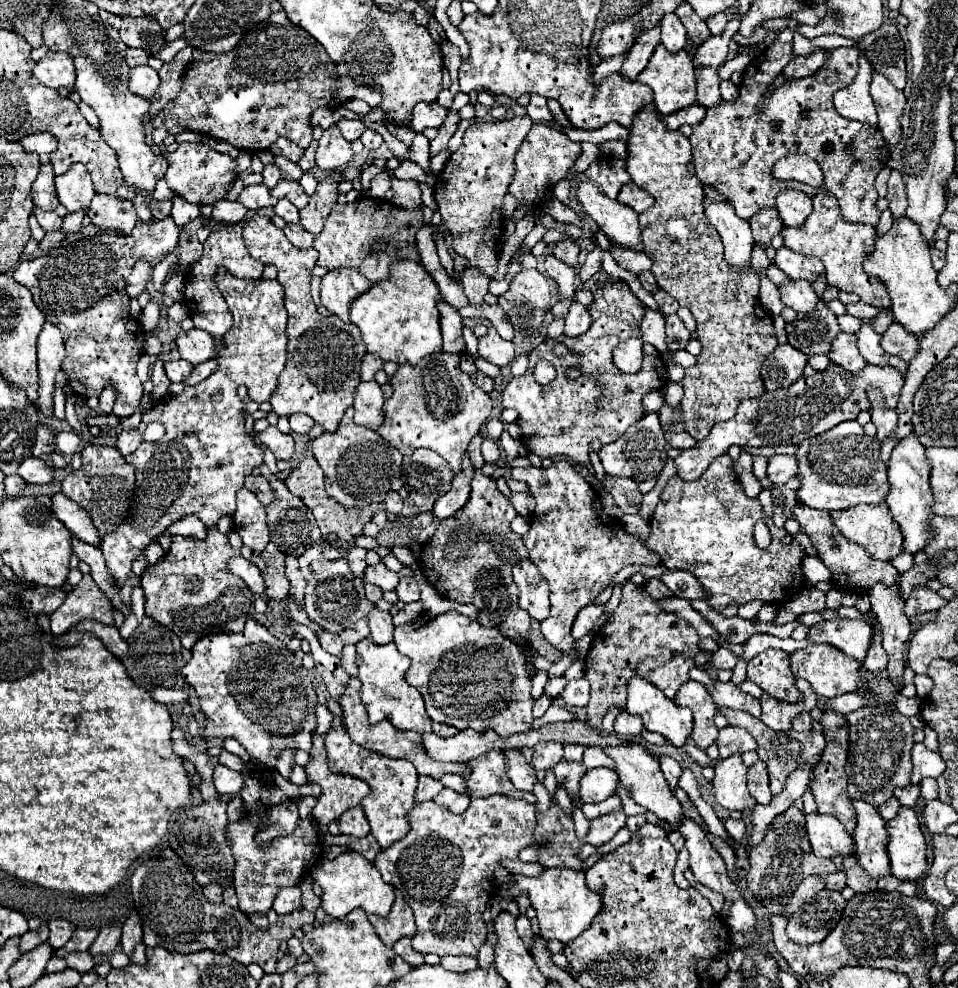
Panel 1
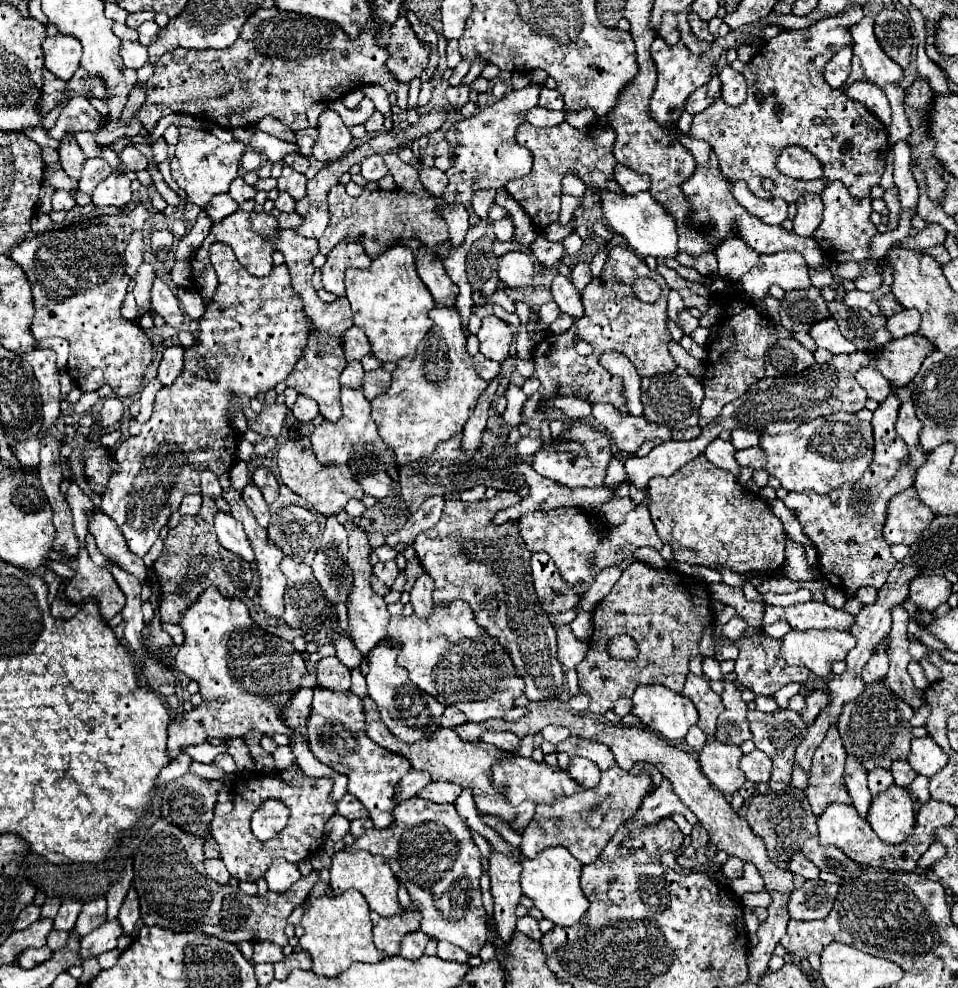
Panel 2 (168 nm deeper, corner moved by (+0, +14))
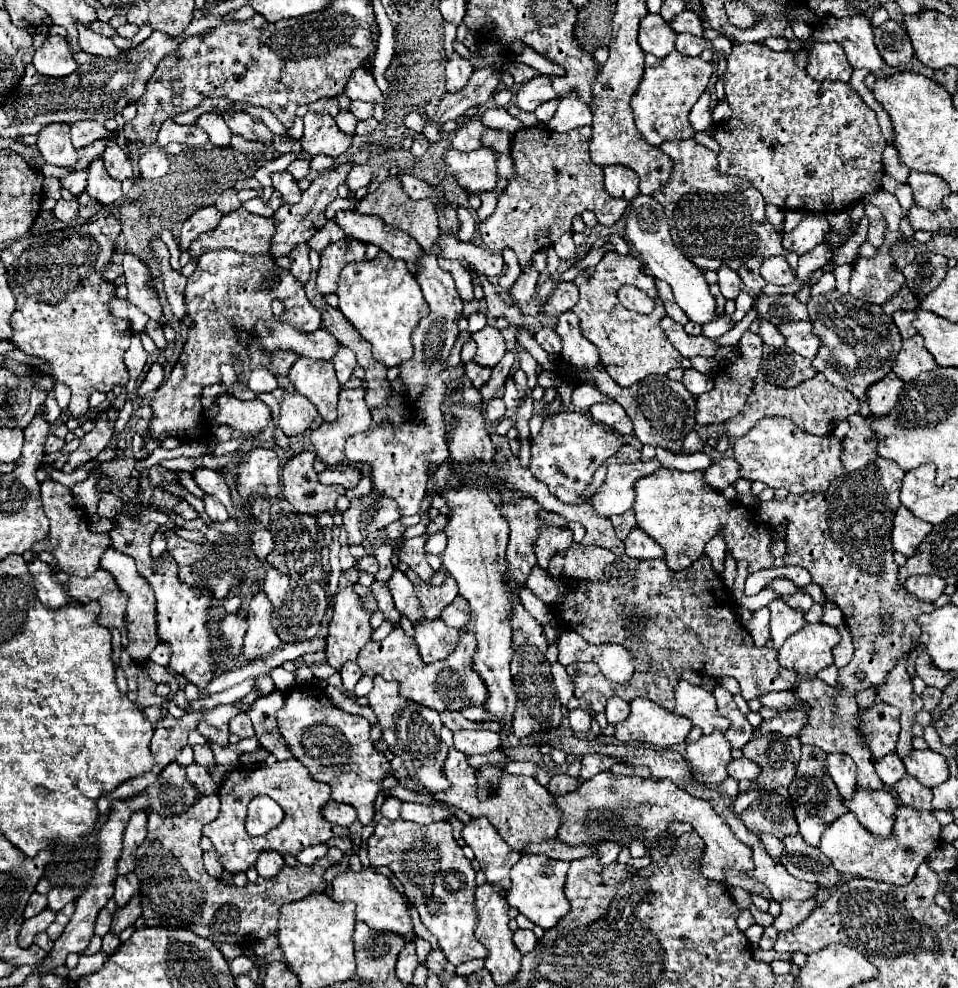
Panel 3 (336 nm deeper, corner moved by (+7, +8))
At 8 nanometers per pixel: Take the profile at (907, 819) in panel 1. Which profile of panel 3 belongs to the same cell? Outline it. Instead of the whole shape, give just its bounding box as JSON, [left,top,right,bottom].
[843,789,897,835]

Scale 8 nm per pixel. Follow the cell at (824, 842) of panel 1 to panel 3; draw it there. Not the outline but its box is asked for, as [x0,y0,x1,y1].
[821,805,941,885]

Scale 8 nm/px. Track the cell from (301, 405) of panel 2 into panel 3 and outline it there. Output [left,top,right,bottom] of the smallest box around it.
[277,393,317,437]

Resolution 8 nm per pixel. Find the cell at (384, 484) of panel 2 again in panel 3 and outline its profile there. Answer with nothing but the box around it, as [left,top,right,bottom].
[317,465,361,489]

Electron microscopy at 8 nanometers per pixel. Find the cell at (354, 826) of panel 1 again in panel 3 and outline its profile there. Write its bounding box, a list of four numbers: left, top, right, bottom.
[321,801,357,827]

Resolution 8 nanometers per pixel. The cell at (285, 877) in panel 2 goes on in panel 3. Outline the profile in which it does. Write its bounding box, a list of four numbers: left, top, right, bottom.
[255,851,285,879]

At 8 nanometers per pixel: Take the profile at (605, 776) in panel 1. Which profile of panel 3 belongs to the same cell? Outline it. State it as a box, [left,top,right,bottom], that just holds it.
[547,773,579,795]

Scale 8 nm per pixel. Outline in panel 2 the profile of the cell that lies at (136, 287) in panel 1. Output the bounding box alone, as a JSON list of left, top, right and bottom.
[124,231,144,277]

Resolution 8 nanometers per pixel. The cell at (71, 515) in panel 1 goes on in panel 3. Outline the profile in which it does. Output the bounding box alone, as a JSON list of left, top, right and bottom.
[101,547,157,665]

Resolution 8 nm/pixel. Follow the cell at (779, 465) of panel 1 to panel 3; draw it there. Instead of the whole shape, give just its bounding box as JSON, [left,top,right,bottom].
[705,457,739,491]

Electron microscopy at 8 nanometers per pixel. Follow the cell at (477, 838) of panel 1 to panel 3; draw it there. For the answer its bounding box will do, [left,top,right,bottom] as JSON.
[367,817,487,965]

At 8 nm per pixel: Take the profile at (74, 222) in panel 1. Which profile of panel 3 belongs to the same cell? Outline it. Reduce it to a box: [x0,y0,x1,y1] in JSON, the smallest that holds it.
[103,141,133,181]

